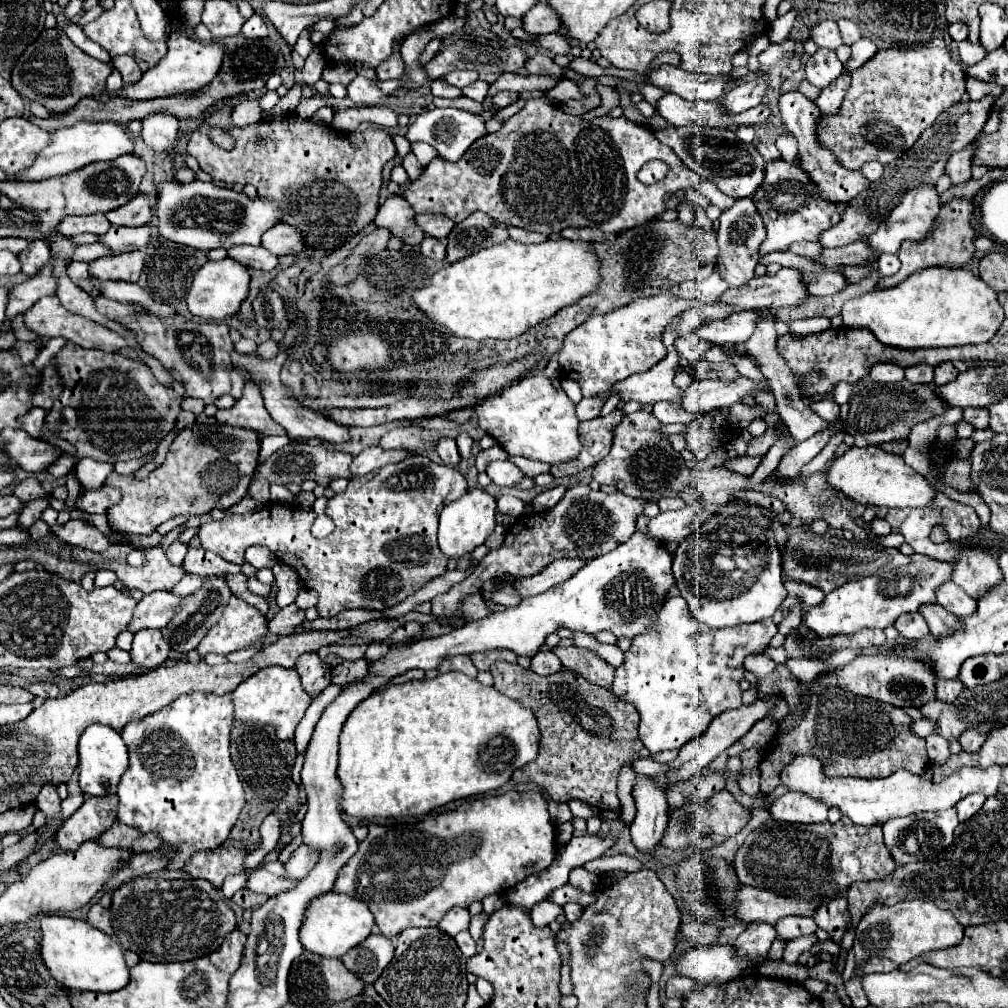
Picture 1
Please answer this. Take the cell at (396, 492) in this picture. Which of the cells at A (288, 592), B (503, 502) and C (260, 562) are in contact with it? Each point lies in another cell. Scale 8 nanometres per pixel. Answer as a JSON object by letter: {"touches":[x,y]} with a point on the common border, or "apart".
{"A":{"touches":[292,569]},"B":"apart","C":{"touches":[264,547]}}

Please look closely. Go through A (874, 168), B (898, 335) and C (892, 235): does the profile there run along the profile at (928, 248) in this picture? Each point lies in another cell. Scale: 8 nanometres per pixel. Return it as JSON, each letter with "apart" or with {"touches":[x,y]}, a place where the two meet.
{"A":"apart","B":{"touches":[913,273]},"C":{"touches":[925,235]}}

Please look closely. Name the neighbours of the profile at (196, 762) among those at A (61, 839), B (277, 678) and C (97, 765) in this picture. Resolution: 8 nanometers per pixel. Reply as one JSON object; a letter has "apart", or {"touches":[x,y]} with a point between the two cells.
{"A":{"touches":[117,807]},"B":{"touches":[233,707]},"C":{"touches":[127,758]}}

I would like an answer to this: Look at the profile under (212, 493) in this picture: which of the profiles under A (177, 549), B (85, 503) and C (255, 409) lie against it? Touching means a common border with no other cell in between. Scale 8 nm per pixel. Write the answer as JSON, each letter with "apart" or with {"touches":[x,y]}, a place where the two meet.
{"A":"apart","B":{"touches":[119,497]},"C":{"touches":[238,427]}}

